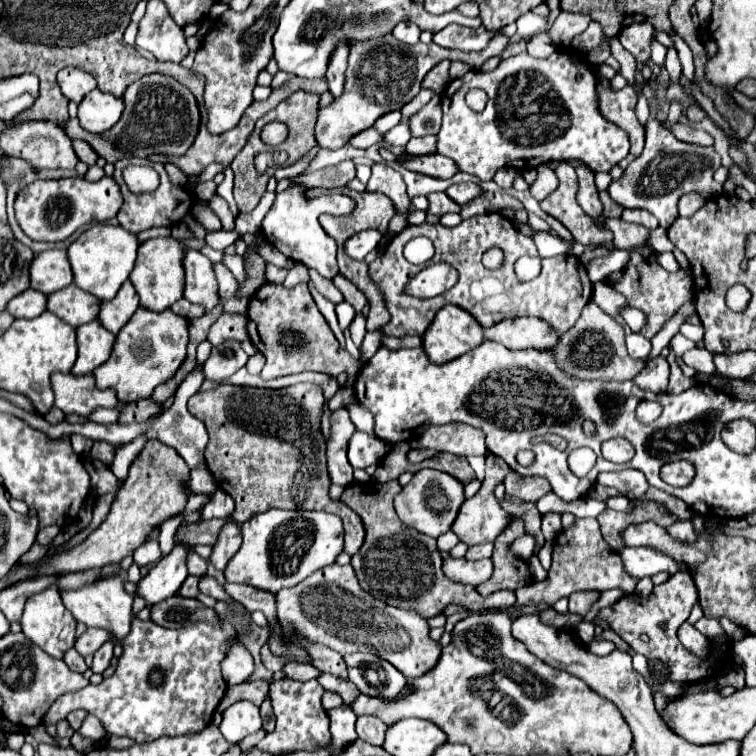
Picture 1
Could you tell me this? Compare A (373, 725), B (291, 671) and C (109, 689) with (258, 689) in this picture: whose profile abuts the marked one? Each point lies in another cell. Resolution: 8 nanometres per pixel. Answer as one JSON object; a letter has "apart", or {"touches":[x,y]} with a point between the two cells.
{"A":"apart","B":"apart","C":{"touches":[221,698]}}

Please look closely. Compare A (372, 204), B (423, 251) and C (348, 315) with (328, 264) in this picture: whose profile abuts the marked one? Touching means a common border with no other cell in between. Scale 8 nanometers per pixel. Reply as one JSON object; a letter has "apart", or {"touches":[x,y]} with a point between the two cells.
{"A":{"touches":[352,198]},"B":"apart","C":"apart"}

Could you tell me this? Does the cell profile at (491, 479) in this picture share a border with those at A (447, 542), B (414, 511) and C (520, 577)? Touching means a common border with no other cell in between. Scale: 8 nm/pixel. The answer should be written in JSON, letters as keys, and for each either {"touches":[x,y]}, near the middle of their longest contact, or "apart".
{"A":{"touches":[455,535]},"B":{"touches":[457,514]},"C":{"touches":[503,530]}}

